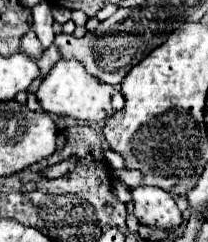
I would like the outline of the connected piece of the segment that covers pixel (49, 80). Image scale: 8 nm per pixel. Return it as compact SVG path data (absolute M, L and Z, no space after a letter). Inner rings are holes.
M60 59L50 69L50 73L44 77L36 95L46 113L82 119L82 121L90 121L90 123L104 121L106 117L110 117L112 113L116 113L118 109L124 107L124 97L118 87L110 87L110 85L98 81L96 77L86 73L86 69L80 61L68 61L68 59Z

